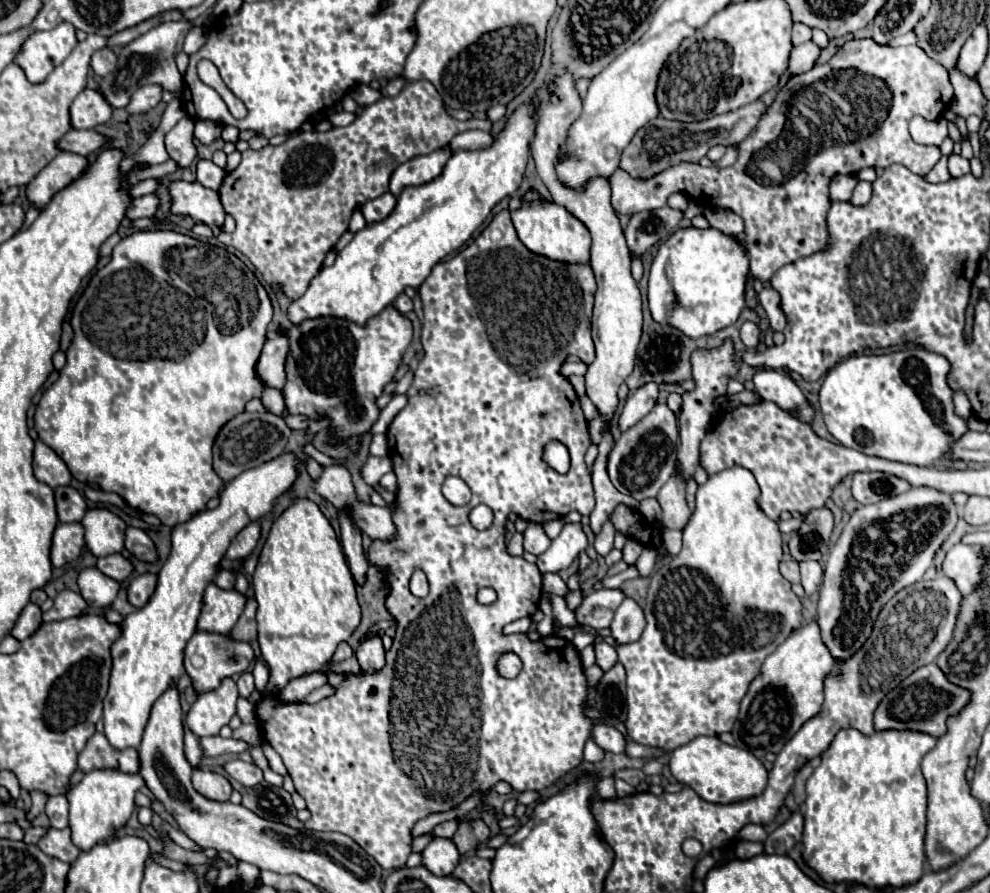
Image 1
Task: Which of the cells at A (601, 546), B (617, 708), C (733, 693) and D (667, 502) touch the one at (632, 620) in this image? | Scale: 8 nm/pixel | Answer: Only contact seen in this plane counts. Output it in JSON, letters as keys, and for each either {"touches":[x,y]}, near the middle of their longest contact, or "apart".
{"A":"apart","B":"apart","C":{"touches":[641,632]},"D":"apart"}

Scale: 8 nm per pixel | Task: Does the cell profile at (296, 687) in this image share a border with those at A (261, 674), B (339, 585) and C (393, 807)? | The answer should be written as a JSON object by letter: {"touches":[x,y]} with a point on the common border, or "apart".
{"A":"apart","B":{"touches":[294,679]},"C":{"touches":[289,703]}}

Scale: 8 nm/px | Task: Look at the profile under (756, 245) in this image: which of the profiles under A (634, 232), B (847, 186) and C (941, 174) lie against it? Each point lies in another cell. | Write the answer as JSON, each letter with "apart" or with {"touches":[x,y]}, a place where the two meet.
{"A":{"touches":[648,209]},"B":{"touches":[831,180]},"C":{"touches":[933,167]}}

